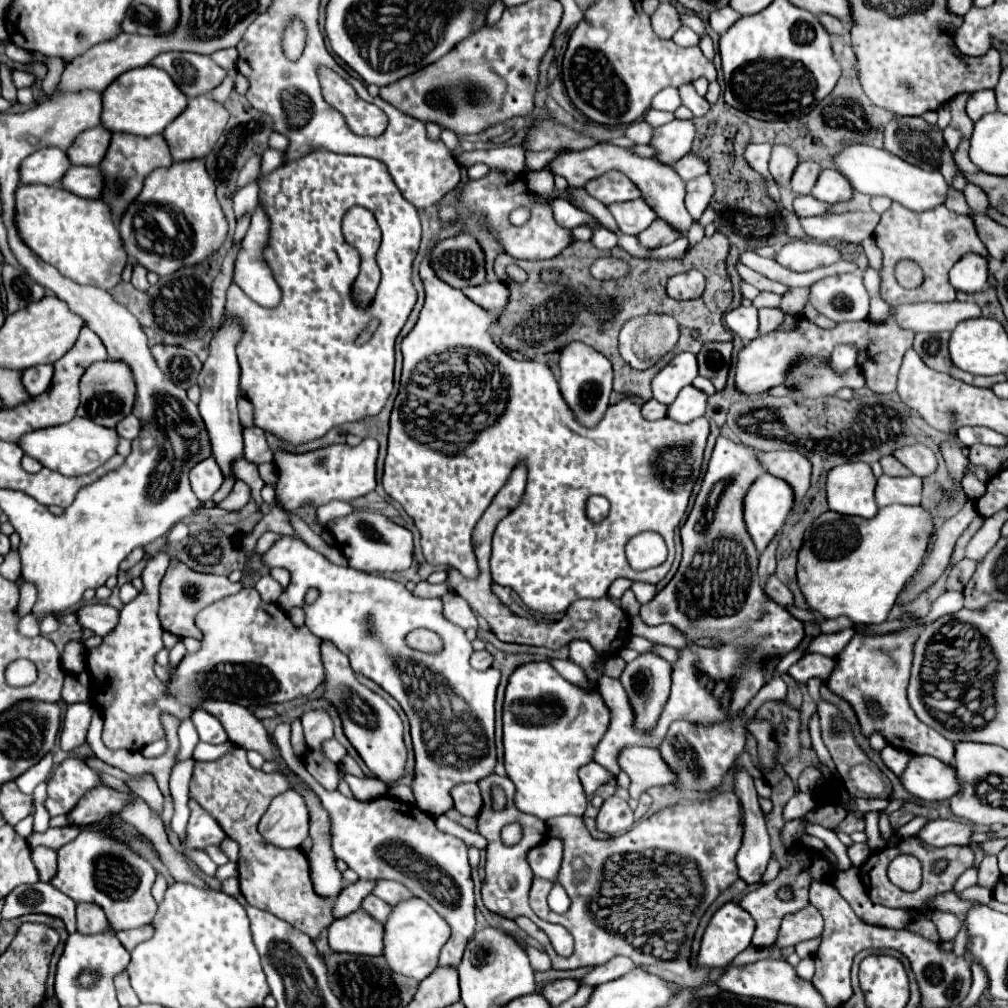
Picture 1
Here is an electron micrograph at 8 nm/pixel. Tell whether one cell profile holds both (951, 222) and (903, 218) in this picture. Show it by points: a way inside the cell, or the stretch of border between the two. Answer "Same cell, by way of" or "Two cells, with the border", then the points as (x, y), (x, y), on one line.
Same cell, by way of (915, 232)

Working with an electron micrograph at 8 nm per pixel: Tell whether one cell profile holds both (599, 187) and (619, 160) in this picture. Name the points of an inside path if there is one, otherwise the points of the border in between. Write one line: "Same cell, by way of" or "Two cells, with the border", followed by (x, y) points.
Two cells, with the border (584, 187), (590, 180), (603, 175), (603, 173), (619, 170), (641, 190), (641, 197)

